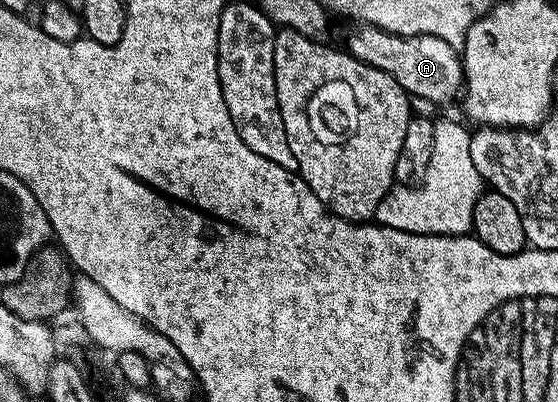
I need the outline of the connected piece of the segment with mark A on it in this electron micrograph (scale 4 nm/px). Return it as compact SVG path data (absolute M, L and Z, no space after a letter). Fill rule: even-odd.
M375 27L359 28L347 44L348 53L371 67L379 68L401 85L408 95L433 104L449 104L462 93L463 64L456 47L435 36L401 37Z

